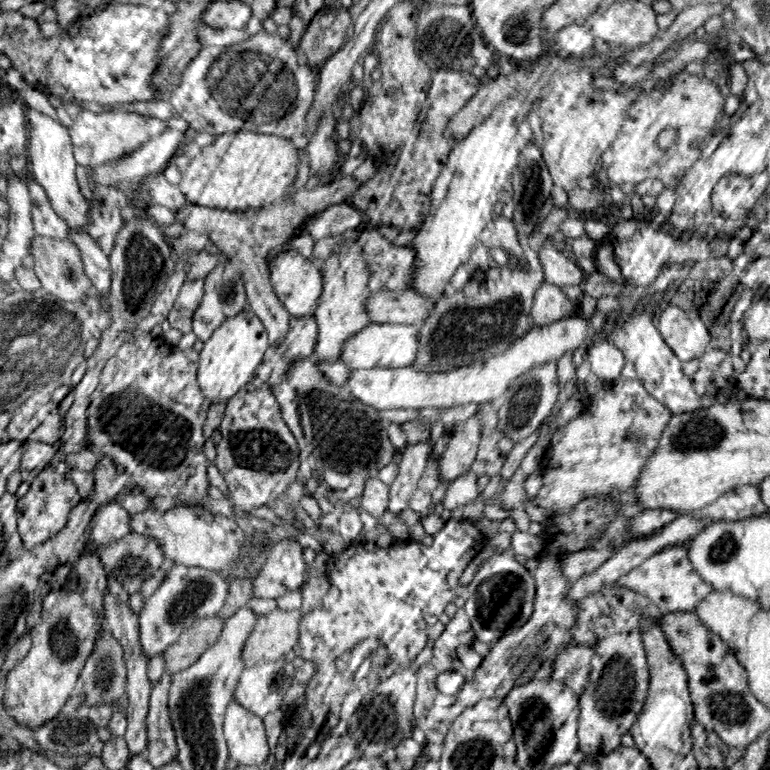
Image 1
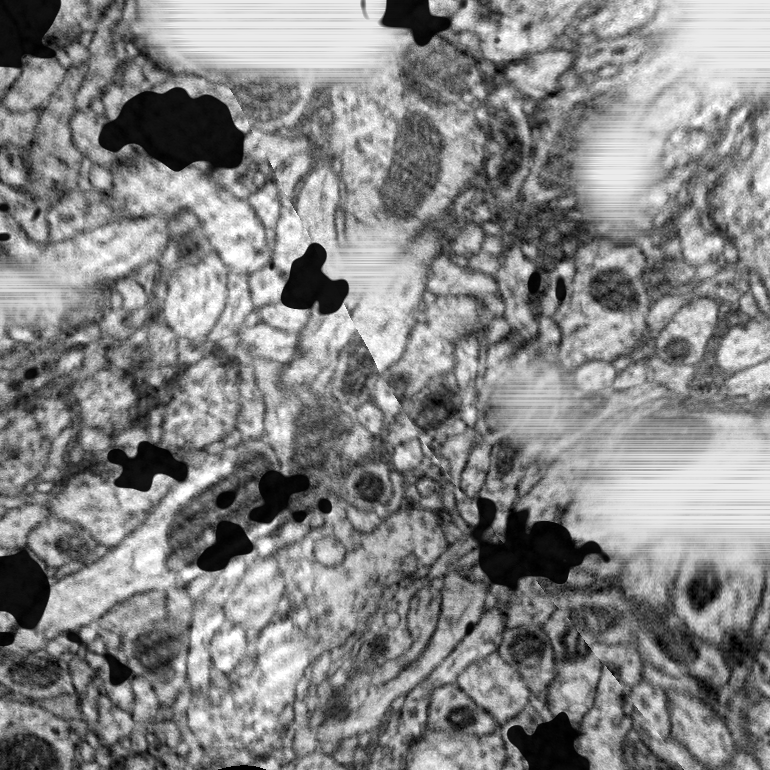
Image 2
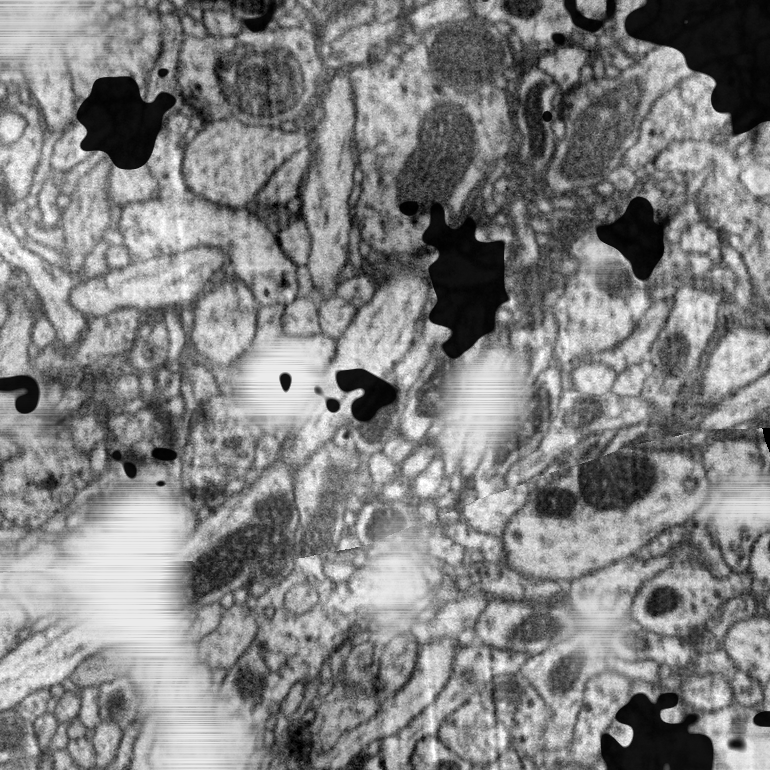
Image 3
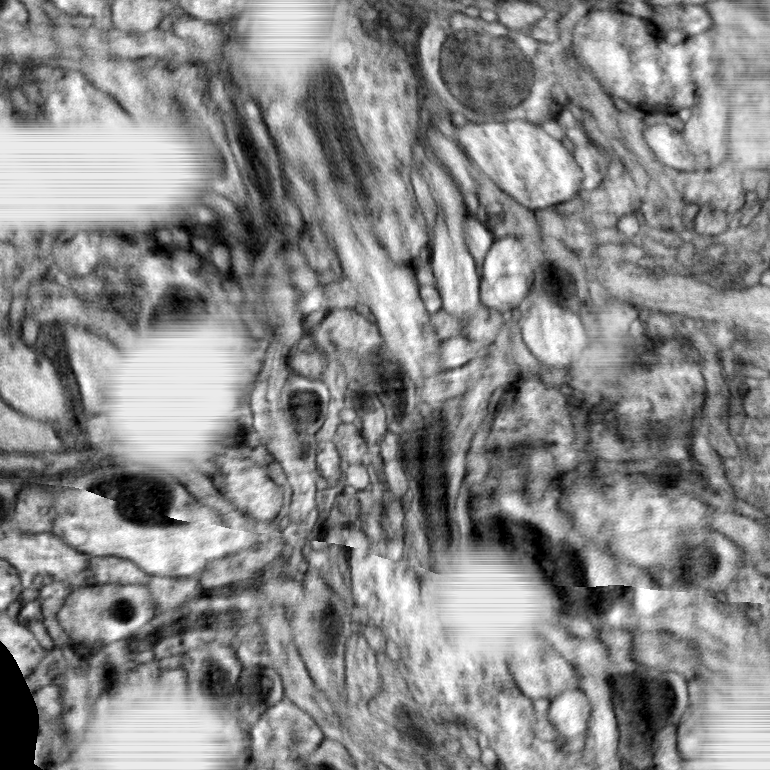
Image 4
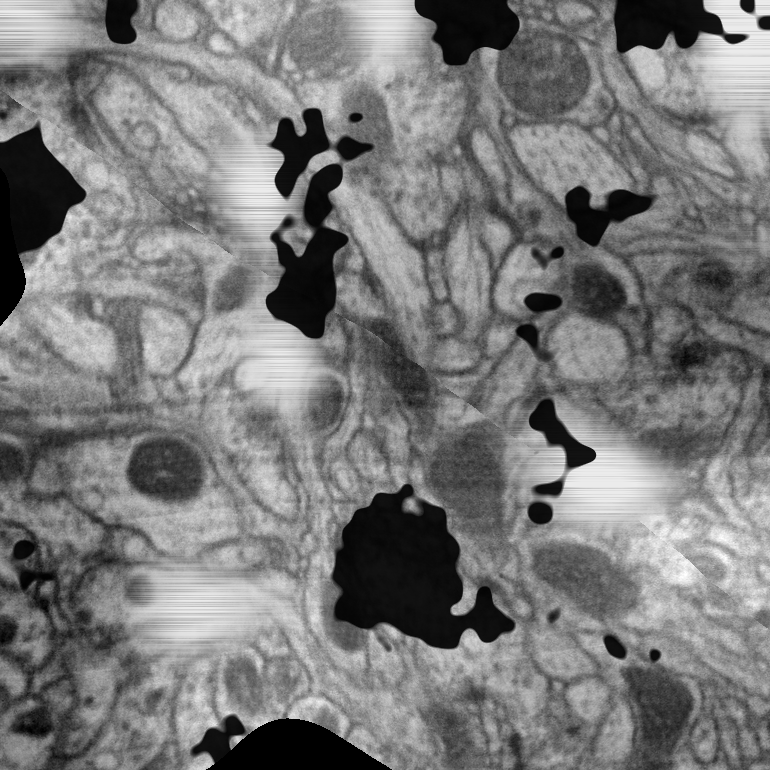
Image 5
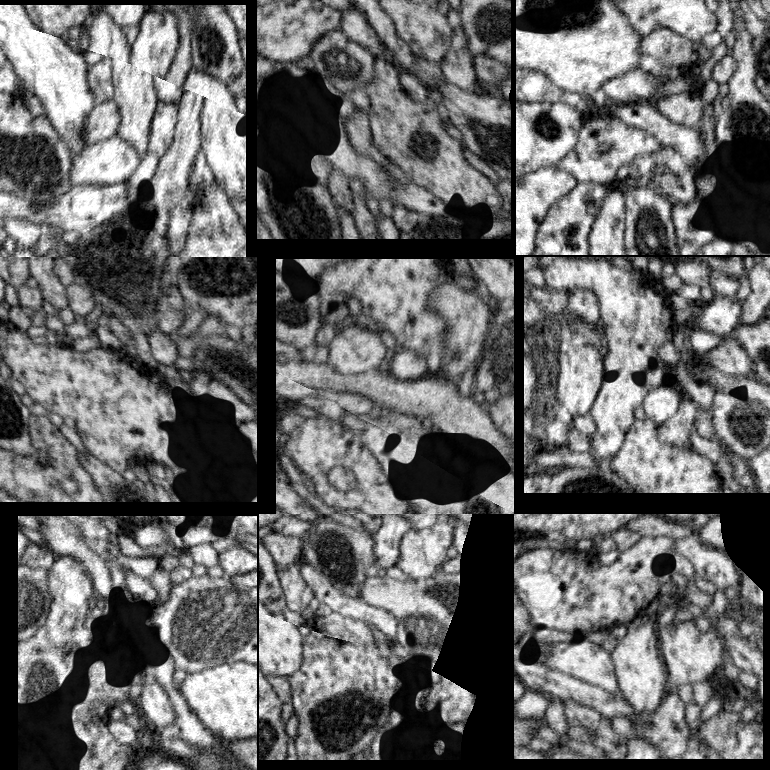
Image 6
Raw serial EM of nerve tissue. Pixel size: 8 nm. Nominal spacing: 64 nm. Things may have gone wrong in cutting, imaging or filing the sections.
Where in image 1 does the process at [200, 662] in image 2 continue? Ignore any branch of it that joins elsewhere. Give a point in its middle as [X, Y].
[246, 738]

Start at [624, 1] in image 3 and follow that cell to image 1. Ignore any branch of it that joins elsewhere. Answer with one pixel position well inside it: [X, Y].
[627, 25]

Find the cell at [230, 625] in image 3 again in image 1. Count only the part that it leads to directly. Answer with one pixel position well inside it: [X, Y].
[271, 637]

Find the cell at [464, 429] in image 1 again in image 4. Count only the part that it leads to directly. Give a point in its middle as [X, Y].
[352, 446]

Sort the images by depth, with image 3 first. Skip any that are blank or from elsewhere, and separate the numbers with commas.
3, 2, 4, 5, 6, 1

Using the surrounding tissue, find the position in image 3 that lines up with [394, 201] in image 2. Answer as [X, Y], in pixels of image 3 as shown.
[412, 192]

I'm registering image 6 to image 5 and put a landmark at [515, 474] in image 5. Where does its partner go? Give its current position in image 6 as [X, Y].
[164, 258]

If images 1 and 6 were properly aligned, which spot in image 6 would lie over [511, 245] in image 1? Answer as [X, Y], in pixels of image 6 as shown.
[760, 303]

